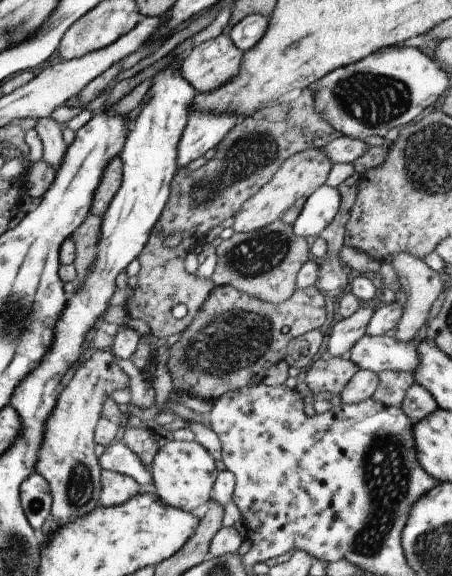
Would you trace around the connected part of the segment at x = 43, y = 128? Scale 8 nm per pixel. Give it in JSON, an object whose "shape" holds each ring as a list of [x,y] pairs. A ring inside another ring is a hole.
{"shape":[[[42,117],[36,119],[34,129],[38,132],[40,139],[43,143],[42,159],[52,165],[56,172],[59,165],[62,165],[62,159],[66,155],[67,144],[62,139],[61,124],[54,121],[52,117]]]}

